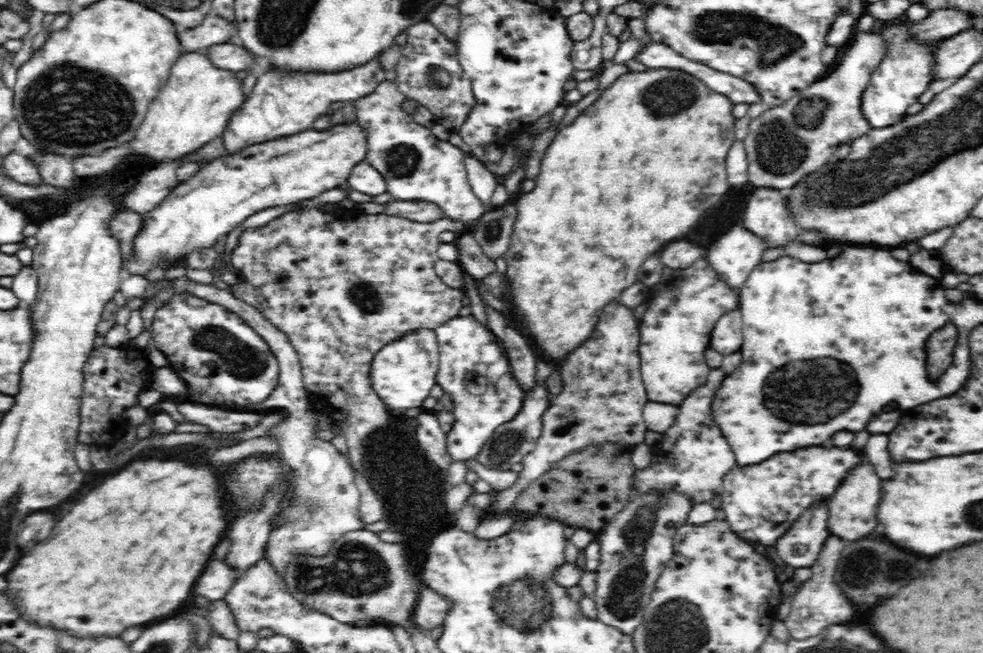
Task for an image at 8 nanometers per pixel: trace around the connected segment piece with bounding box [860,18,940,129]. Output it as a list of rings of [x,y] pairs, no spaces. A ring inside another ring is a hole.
[[[902,18],[877,27],[880,30],[883,42],[885,42],[885,55],[879,66],[873,72],[871,80],[862,92],[860,111],[868,126],[885,128],[893,126],[894,122],[900,122],[906,114],[906,110],[918,102],[918,98],[928,90],[930,80],[934,76],[934,50],[938,48],[940,41],[922,43],[910,35],[908,28],[914,24],[914,20]]]

